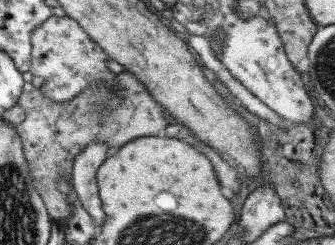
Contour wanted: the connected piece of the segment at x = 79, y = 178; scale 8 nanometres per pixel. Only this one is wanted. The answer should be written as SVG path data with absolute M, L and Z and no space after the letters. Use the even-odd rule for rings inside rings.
M93 142L83 154L76 157L76 165L72 175L80 200L83 201L88 212L93 214L99 227L105 225L107 213L103 209L103 201L99 195L99 179L97 179L99 171L97 169L109 159L107 151L111 151L107 142Z

